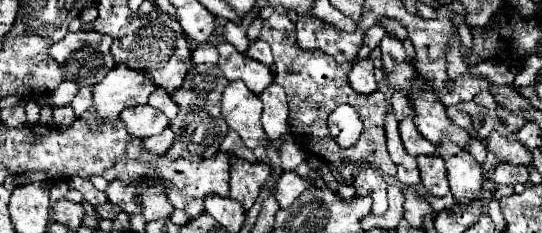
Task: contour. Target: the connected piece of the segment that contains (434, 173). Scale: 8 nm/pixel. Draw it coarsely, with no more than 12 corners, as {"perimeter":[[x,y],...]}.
{"perimeter":[[420,156],[422,186],[442,198],[450,192],[444,160]]}

